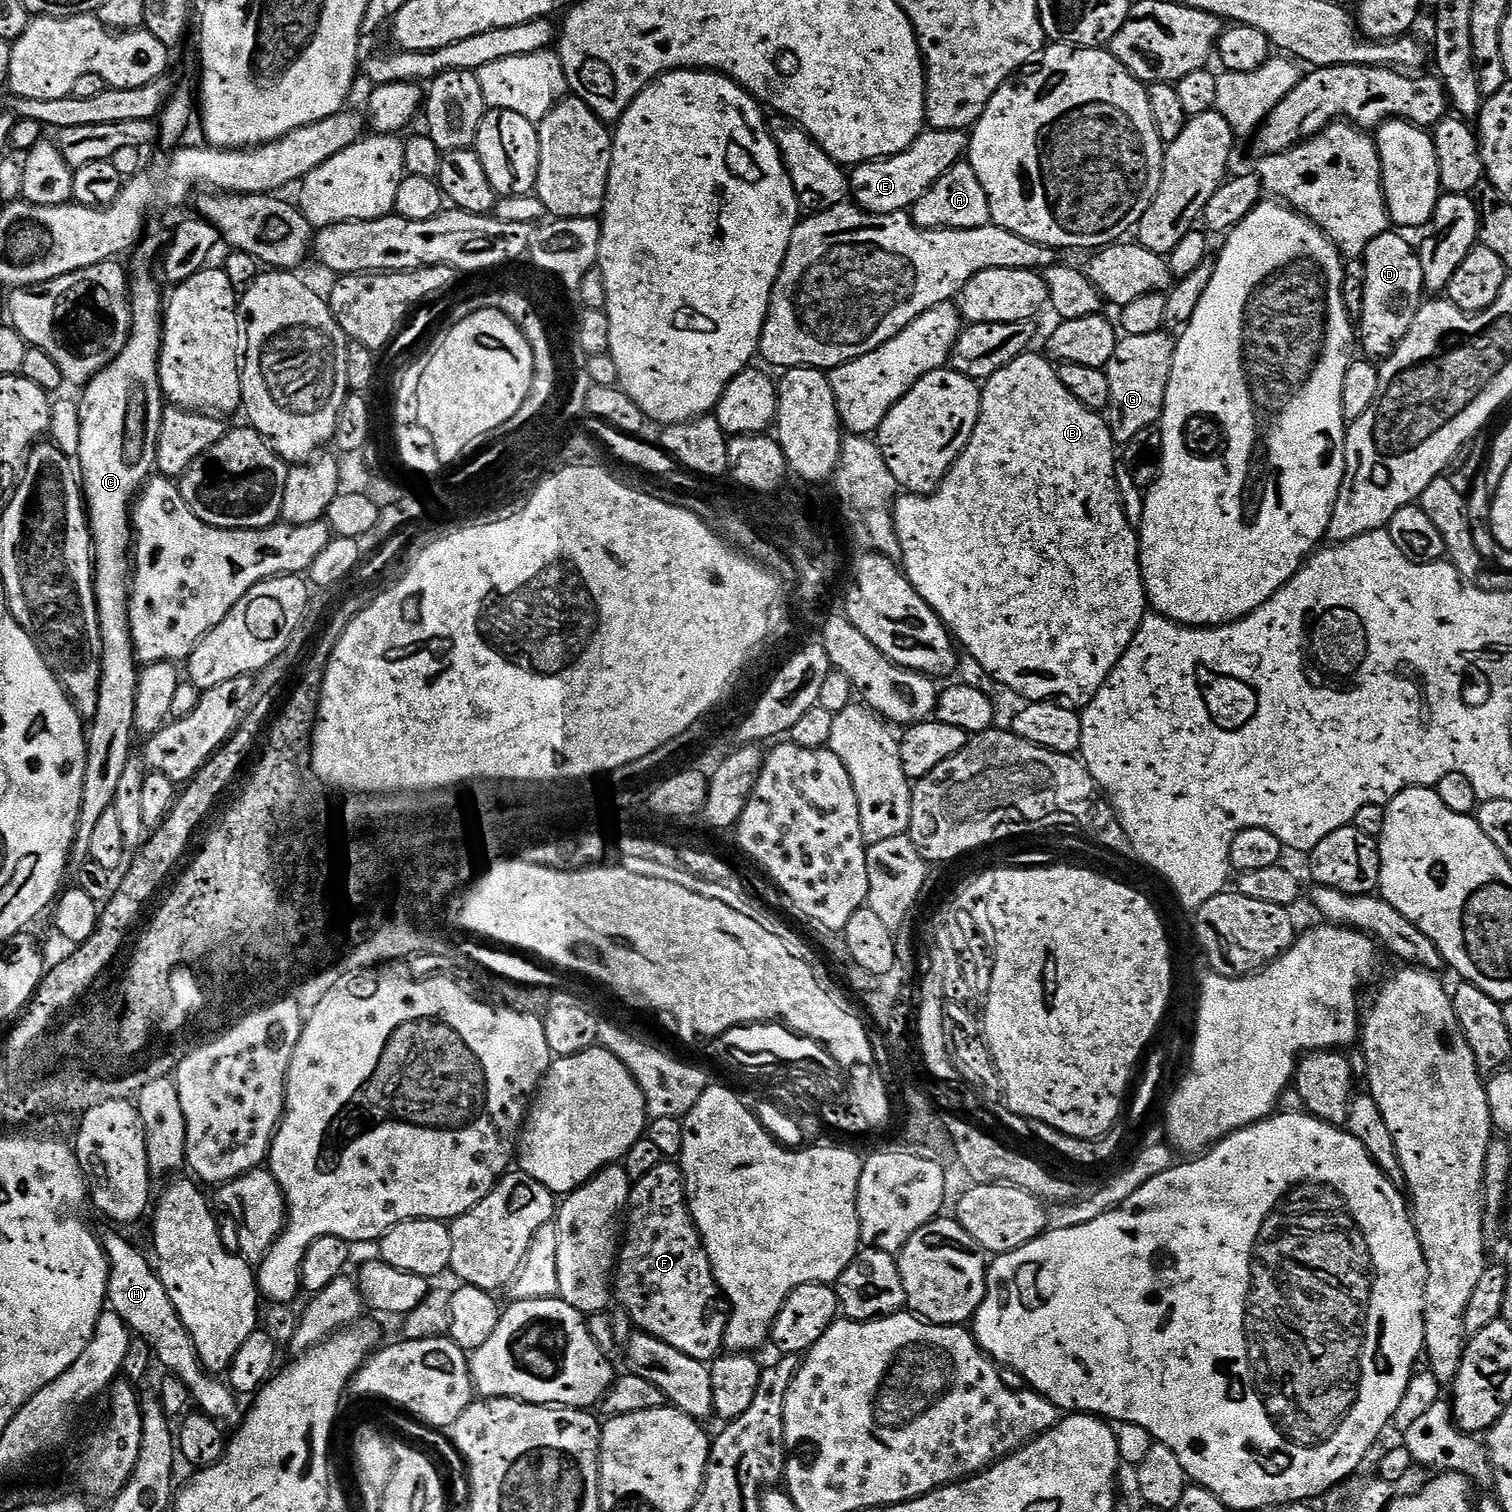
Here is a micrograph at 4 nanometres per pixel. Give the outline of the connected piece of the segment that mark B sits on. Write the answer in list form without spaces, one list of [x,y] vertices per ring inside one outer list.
[[[1029,350],[1014,358],[989,380],[983,381],[980,417],[974,426],[974,434],[970,434],[970,442],[960,457],[952,463],[944,480],[932,495],[897,495],[892,513],[894,526],[898,530],[899,563],[904,577],[912,583],[914,590],[918,590],[918,594],[922,594],[934,614],[938,614],[940,621],[952,633],[955,643],[972,657],[973,665],[979,671],[981,668],[983,675],[991,678],[999,687],[1001,684],[1002,687],[1025,696],[1025,701],[1063,698],[1069,705],[1083,706],[1092,701],[1122,654],[1126,654],[1132,636],[1144,621],[1149,607],[1148,595],[1144,592],[1144,579],[1140,573],[1140,538],[1120,505],[1120,491],[1116,485],[1118,445],[1112,439],[1107,419],[1099,411],[1082,406],[1082,402],[1078,402],[1078,398],[1074,398],[1074,394],[1062,386],[1059,371],[1054,367],[1053,361],[1043,355],[1035,356],[1034,353],[1035,351]]]

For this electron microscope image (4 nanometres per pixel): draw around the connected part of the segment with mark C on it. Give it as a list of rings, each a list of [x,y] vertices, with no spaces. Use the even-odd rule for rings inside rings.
[[[152,236],[144,245],[135,249],[136,257],[130,264],[128,281],[128,300],[132,304],[132,328],[128,331],[126,346],[106,365],[94,379],[83,385],[84,397],[79,397],[80,418],[82,420],[82,442],[78,457],[78,476],[82,481],[82,495],[86,501],[88,527],[92,529],[94,545],[94,583],[96,586],[96,609],[100,623],[100,641],[102,642],[102,676],[98,686],[98,706],[90,717],[86,728],[88,749],[86,750],[86,774],[82,778],[82,806],[78,814],[76,837],[72,842],[71,859],[89,859],[90,838],[98,827],[102,814],[112,808],[114,793],[118,790],[118,781],[126,770],[126,762],[133,759],[132,736],[136,732],[134,702],[138,692],[140,668],[136,651],[132,649],[132,635],[128,618],[128,597],[132,595],[132,574],[134,560],[130,549],[134,544],[132,514],[134,501],[138,493],[153,475],[156,466],[156,447],[158,430],[162,426],[162,414],[166,407],[164,393],[160,390],[160,343],[164,333],[165,297],[160,297],[161,281],[152,277],[152,259],[161,251],[160,240]]]

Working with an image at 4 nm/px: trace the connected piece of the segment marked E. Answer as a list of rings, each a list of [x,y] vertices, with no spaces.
[[[933,128],[921,132],[909,148],[902,150],[902,154],[855,165],[850,172],[850,188],[856,207],[874,214],[894,214],[911,209],[918,198],[942,178],[942,174],[965,159],[969,139],[967,131],[947,132]]]

